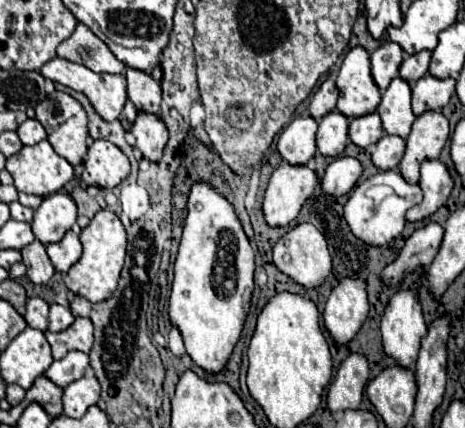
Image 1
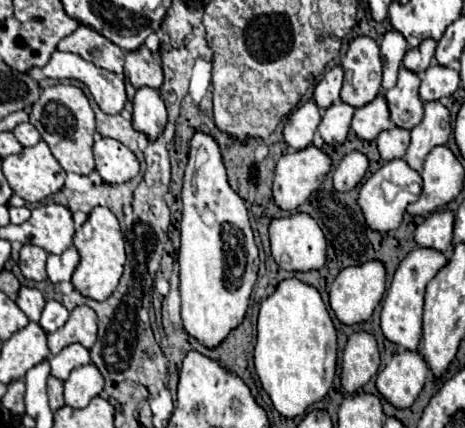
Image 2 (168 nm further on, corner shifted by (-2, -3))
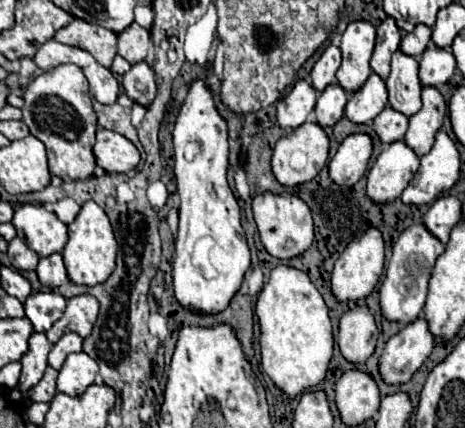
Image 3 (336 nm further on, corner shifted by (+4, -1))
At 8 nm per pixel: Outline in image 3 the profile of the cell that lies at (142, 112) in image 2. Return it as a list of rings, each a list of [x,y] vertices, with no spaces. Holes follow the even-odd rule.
[[[147,62],[133,64],[131,70],[123,76],[123,88],[133,102],[149,108],[151,102],[157,96],[157,82],[155,82],[155,72]]]

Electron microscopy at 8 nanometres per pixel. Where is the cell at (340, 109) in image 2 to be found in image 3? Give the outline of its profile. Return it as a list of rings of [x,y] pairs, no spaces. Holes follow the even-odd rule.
[[[335,84],[327,86],[319,94],[319,100],[317,100],[317,106],[315,106],[317,124],[321,128],[335,126],[343,118],[345,102],[347,102],[347,92],[341,86],[335,86]]]

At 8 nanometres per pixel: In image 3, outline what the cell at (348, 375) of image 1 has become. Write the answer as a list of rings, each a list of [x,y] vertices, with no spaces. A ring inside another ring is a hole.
[[[355,304],[343,314],[339,322],[337,344],[343,358],[357,366],[373,354],[373,340],[377,344],[377,336],[379,330],[375,326],[373,314],[365,308],[365,304]]]

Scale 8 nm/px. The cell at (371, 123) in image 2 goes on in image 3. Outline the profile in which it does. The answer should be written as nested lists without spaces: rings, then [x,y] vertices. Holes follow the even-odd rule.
[[[371,74],[363,88],[349,96],[345,116],[355,124],[367,124],[373,118],[377,118],[377,114],[381,114],[385,106],[387,106],[385,82],[377,74]]]

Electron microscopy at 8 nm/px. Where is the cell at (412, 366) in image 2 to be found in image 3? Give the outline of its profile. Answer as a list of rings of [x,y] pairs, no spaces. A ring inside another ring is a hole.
[[[423,318],[403,326],[387,340],[379,358],[379,374],[383,382],[389,386],[401,386],[409,382],[431,354],[433,342],[435,340]]]

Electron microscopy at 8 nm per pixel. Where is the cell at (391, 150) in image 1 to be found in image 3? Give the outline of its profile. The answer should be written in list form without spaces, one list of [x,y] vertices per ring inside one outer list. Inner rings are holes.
[[[389,106],[373,120],[373,130],[377,132],[379,140],[383,144],[389,144],[389,142],[397,142],[397,140],[403,140],[405,136],[405,130],[407,130],[407,116],[403,116],[401,112],[395,112],[391,110]]]

